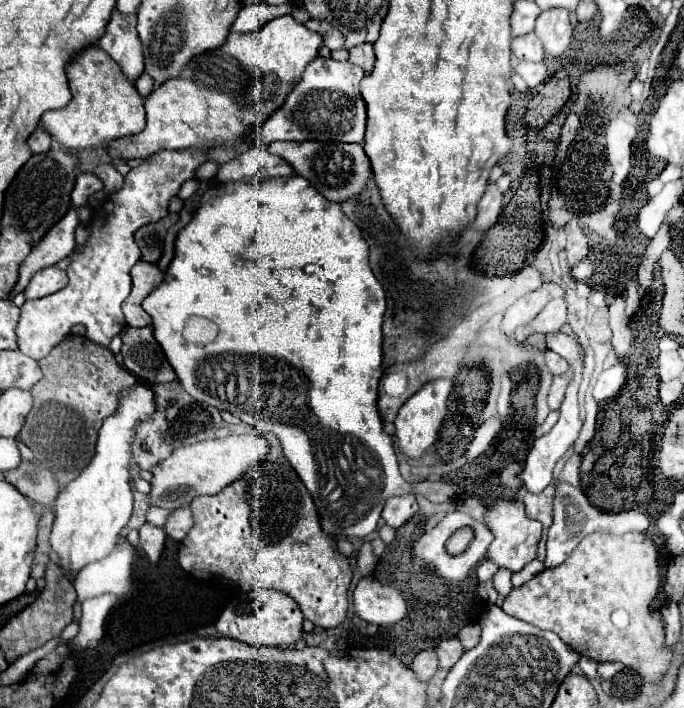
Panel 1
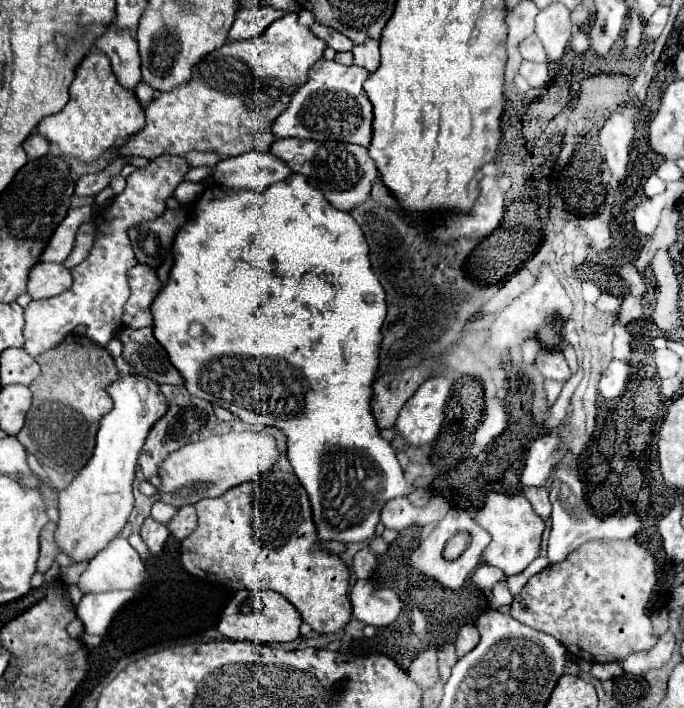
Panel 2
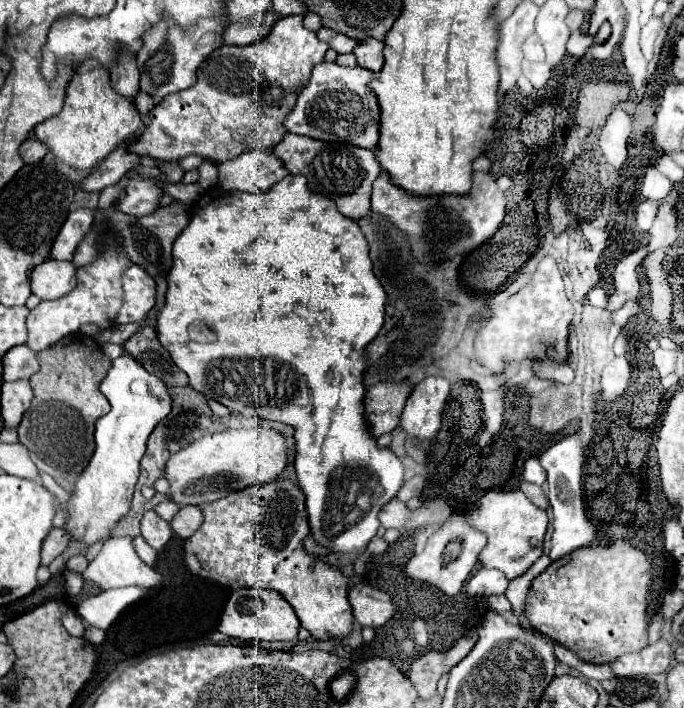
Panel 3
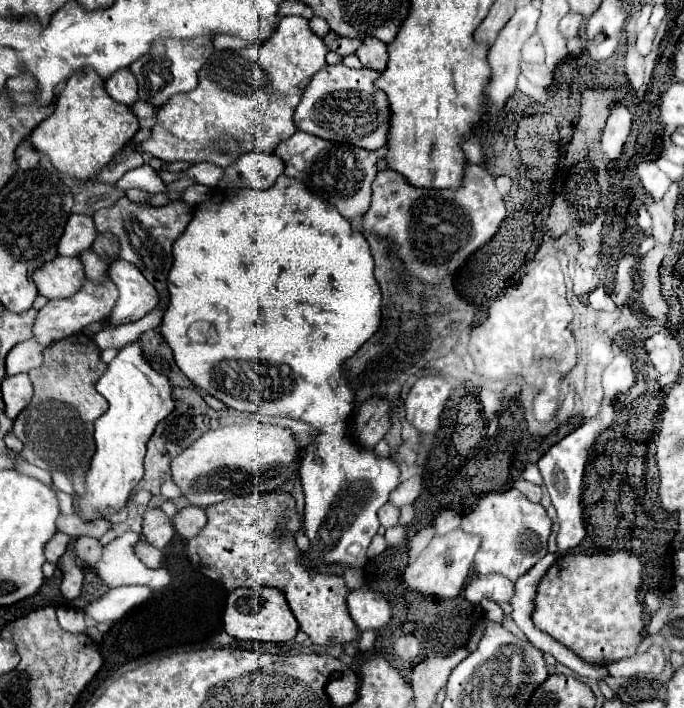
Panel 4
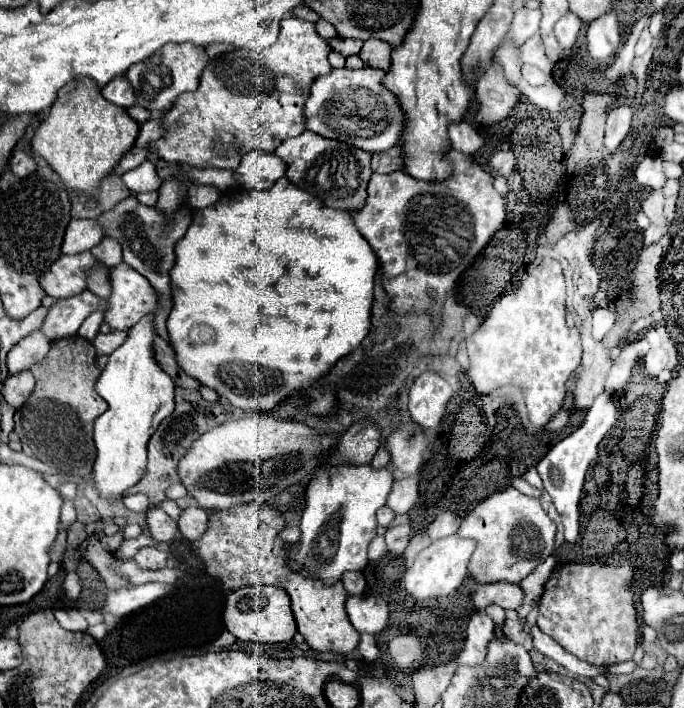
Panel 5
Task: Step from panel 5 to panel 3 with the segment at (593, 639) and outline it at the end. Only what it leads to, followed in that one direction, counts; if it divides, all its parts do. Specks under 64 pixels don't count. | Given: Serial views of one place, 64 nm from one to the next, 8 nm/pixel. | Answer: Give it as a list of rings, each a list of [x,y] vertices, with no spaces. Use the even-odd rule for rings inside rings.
[[[628,534],[624,538],[611,538],[614,540],[610,544],[592,542],[584,548],[578,548],[568,556],[552,562],[542,574],[532,580],[524,608],[524,616],[528,618],[530,626],[536,632],[566,646],[584,662],[610,664],[626,652],[642,650],[648,646],[646,594],[652,584],[652,564],[640,548],[634,548],[630,542],[625,541],[627,536]]]

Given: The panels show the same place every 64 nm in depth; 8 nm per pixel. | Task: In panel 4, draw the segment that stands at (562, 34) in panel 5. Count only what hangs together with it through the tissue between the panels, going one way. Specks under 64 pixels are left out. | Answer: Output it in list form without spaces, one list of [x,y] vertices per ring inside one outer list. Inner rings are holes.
[[[570,12],[570,14],[568,14],[564,20],[562,20],[562,24],[560,24],[560,30],[562,30],[562,34],[564,34],[566,38],[574,38],[574,36],[578,34],[580,22],[582,22],[582,16],[580,16],[580,14],[574,14],[574,12]]]

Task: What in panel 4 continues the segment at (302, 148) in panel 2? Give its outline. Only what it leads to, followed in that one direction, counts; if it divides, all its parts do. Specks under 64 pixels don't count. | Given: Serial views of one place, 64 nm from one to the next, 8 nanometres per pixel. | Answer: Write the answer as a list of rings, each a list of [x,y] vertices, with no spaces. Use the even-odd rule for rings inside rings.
[[[296,132],[278,144],[274,154],[284,160],[286,176],[302,180],[312,194],[318,192],[320,198],[332,202],[344,218],[358,222],[368,210],[370,186],[378,174],[376,162],[380,160],[380,152],[370,152],[358,146],[346,146],[342,142],[330,142],[306,132]]]

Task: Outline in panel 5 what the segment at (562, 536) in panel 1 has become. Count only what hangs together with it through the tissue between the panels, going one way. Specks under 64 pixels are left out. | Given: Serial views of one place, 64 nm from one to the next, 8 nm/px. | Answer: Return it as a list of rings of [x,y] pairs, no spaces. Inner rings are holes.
[[[602,394],[596,398],[592,408],[586,414],[586,422],[572,432],[568,438],[560,440],[552,450],[538,462],[538,474],[544,482],[546,492],[550,494],[564,526],[564,540],[568,544],[574,544],[580,536],[580,496],[582,496],[582,484],[588,472],[588,466],[592,466],[594,458],[598,458],[598,444],[604,438],[604,434],[616,424],[618,412],[614,402],[610,400],[608,394]]]

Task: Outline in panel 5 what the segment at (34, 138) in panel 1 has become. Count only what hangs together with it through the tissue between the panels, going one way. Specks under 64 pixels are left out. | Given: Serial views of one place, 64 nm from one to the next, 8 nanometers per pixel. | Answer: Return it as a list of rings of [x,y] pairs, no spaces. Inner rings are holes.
[[[16,148],[14,154],[12,154],[12,158],[10,158],[10,170],[18,178],[26,178],[28,174],[32,174],[36,170],[36,160],[28,152]]]

